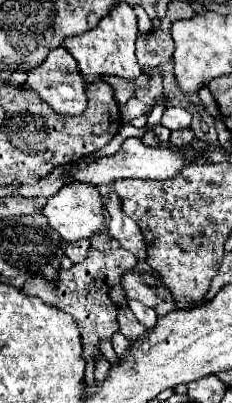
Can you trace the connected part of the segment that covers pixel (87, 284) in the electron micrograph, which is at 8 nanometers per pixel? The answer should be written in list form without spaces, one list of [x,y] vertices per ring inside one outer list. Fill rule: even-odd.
[[[91,247],[89,256],[80,263],[67,269],[59,271],[59,283],[47,283],[47,279],[41,279],[41,275],[29,277],[23,291],[27,295],[35,295],[43,299],[49,305],[55,305],[57,309],[69,313],[73,321],[77,323],[81,331],[81,343],[83,343],[83,359],[85,359],[85,381],[93,383],[93,357],[99,349],[101,339],[111,339],[111,335],[117,331],[117,305],[111,303],[109,299],[109,289],[119,283],[121,275],[137,265],[137,257],[123,249],[109,249],[109,251],[99,251]]]

